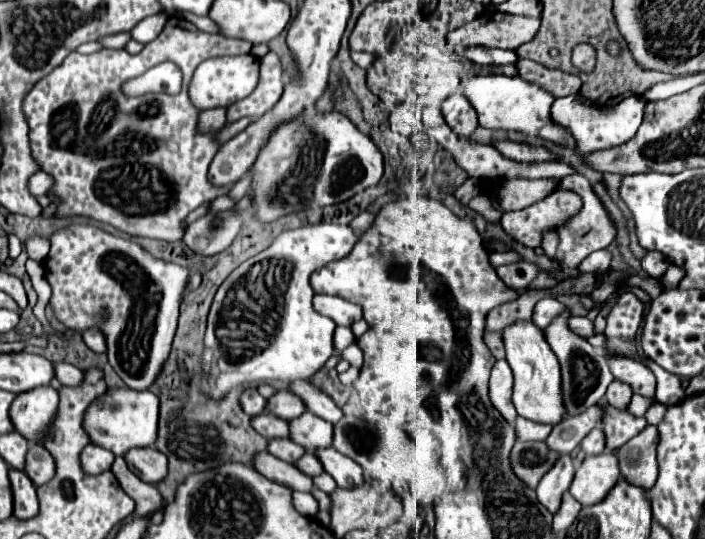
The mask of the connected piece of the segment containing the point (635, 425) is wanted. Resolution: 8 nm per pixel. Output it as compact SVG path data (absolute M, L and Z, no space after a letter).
M602 400L600 406L608 412L604 416L604 432L606 432L606 440L608 440L606 442L608 450L620 448L622 444L626 444L630 438L634 438L646 426L644 418L636 418L628 412L614 410L606 400Z

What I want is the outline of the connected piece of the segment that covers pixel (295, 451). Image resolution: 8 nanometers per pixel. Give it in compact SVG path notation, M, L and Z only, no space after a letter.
M280 438L270 440L270 450L268 450L268 452L274 454L276 458L284 460L284 462L290 462L290 464L296 464L298 458L304 456L302 446L298 446L298 444L292 442L292 440L286 440L286 438L284 438L284 440L280 440Z

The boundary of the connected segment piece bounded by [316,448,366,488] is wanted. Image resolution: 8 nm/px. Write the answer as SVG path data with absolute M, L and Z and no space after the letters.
M318 450L316 454L324 466L324 470L336 480L340 488L356 488L366 480L366 472L352 458L346 458L338 450Z

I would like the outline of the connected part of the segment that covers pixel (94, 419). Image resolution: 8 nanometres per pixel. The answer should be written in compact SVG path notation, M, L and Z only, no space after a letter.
M130 388L108 390L100 396L86 412L86 430L90 434L92 444L98 444L116 456L124 456L132 448L148 448L158 440L158 418L160 418L160 398L146 392L136 392Z

